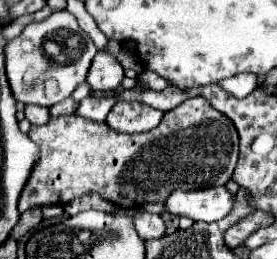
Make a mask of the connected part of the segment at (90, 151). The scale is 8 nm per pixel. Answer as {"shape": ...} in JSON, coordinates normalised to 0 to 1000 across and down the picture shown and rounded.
{"shape":[[[726,371],[596,432],[581,479],[516,517],[437,517],[379,471],[206,448],[155,486],[112,486],[105,533],[141,564],[141,618],[69,757],[69,819],[119,795],[242,788],[307,741],[365,749],[466,811],[509,780],[581,780],[639,726],[812,718],[863,610],[863,525],[841,471]]]}

